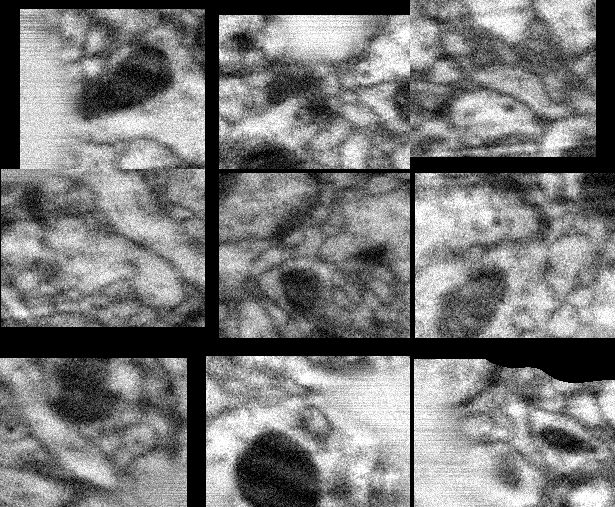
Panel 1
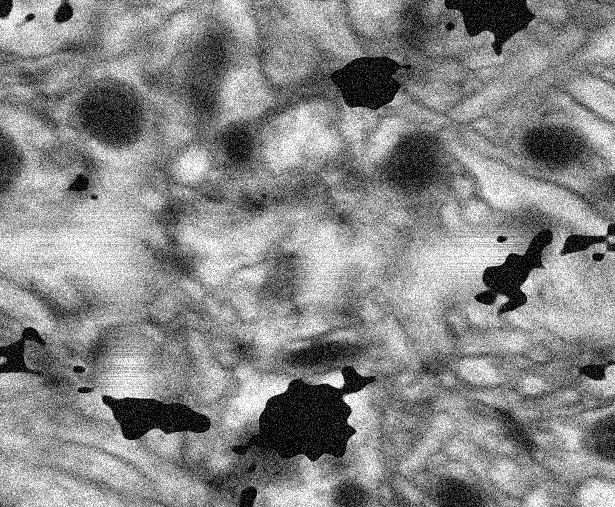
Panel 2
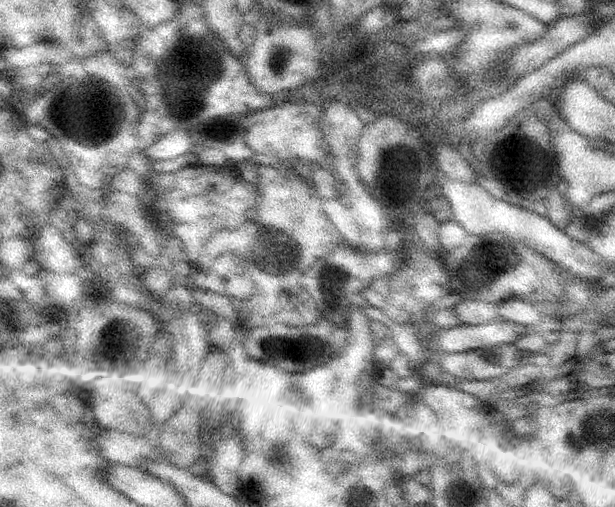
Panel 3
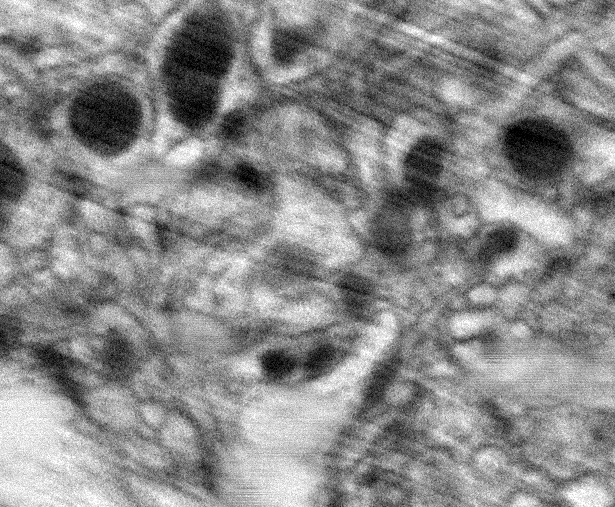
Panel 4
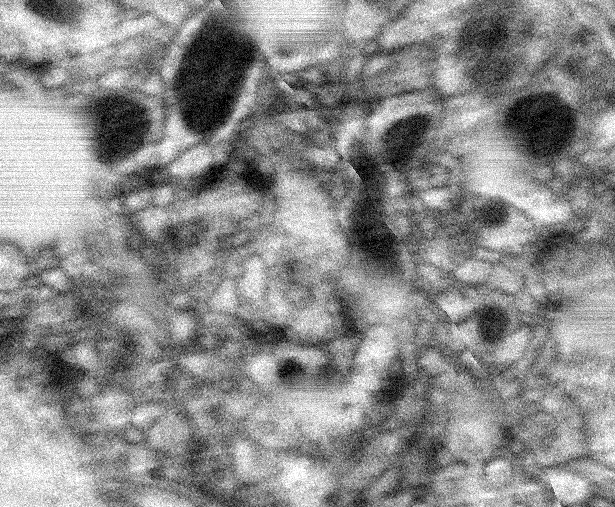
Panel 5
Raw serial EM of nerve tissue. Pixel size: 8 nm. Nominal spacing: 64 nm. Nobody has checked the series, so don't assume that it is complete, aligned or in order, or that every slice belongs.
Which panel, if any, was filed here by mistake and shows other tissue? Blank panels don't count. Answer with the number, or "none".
none

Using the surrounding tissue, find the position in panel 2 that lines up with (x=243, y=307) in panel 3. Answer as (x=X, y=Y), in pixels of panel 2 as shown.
(x=251, y=330)

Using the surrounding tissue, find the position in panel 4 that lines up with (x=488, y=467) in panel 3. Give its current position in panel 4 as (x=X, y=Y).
(x=468, y=467)

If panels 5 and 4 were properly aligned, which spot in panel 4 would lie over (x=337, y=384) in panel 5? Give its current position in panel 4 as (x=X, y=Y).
(x=328, y=371)

